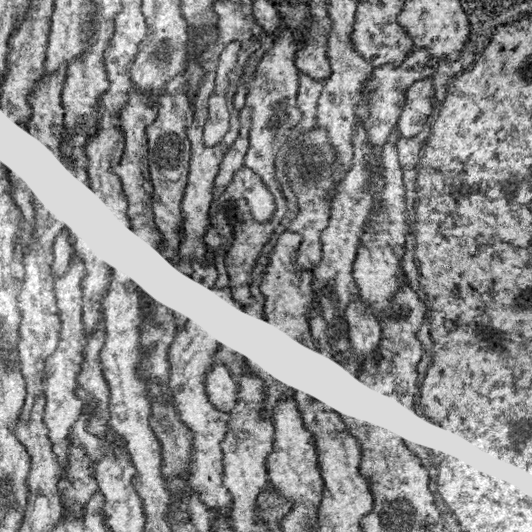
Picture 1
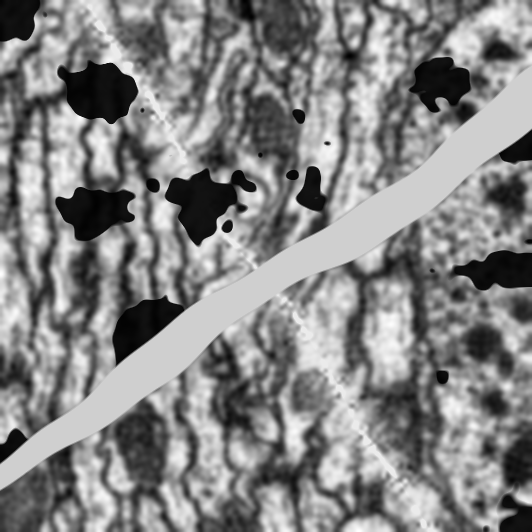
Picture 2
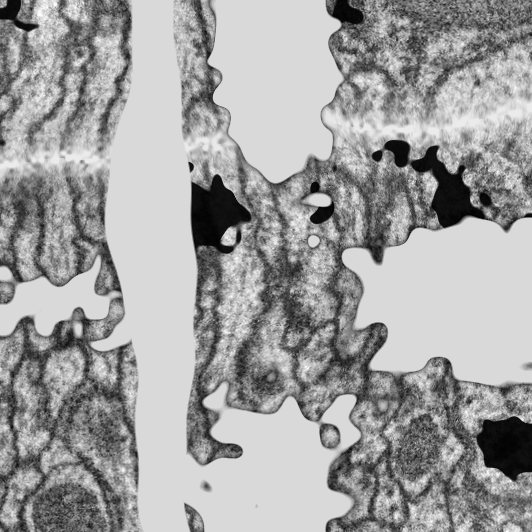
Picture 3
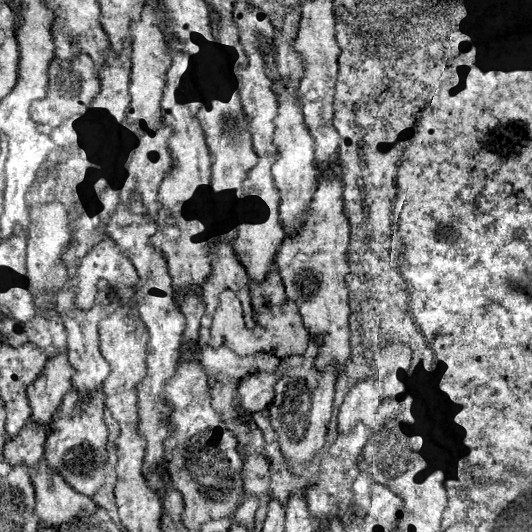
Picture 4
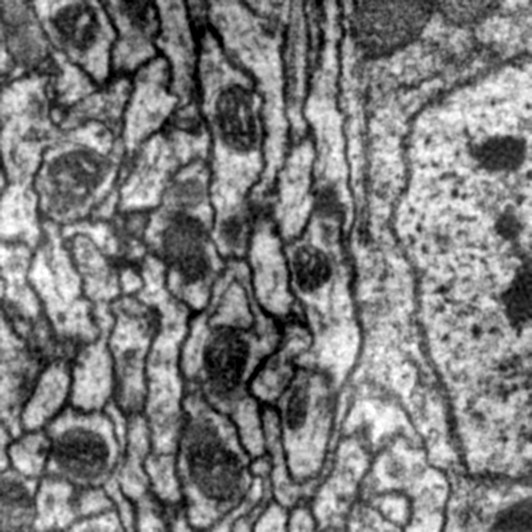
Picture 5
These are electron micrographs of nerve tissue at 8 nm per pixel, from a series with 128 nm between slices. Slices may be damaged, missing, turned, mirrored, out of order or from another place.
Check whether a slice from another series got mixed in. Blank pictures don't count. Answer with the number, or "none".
none

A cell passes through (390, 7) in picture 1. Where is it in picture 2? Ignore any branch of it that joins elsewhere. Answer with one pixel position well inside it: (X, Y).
(352, 0)

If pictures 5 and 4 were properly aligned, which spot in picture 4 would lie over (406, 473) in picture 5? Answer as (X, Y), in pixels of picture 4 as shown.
(409, 457)

